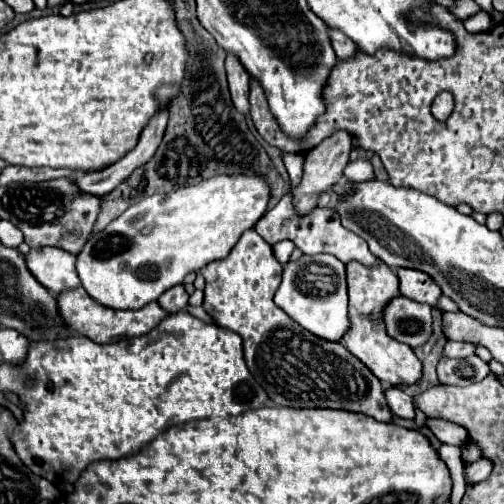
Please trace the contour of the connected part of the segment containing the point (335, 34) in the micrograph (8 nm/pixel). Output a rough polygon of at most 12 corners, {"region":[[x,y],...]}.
{"region":[[329,30],[331,46],[339,60],[351,58],[357,46],[351,38]]}

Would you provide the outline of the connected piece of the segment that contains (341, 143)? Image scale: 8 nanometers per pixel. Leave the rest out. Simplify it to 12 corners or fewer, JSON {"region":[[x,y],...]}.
{"region":[[339,130],[305,156],[297,214],[341,182],[353,138]]}

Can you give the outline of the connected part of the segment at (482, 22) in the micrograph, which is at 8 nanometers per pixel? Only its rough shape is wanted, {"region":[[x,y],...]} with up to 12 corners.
{"region":[[483,10],[465,20],[467,32],[489,30],[491,20]]}

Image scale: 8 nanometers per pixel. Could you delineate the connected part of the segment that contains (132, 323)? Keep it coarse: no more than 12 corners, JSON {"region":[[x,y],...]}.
{"region":[[83,286],[57,294],[65,326],[99,344],[147,334],[157,302],[111,310]]}

